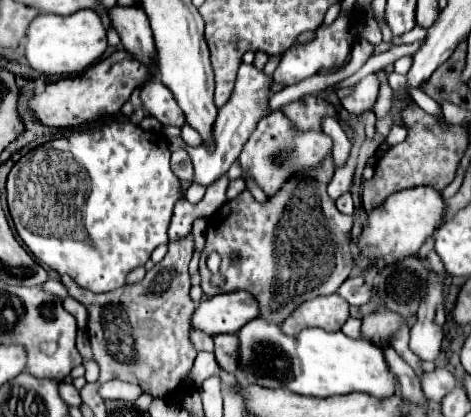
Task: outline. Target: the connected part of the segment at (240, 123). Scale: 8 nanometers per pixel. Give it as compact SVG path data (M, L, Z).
M241 63L239 73L237 73L235 91L233 91L231 99L225 103L225 107L219 109L219 115L213 123L213 147L209 149L203 145L199 145L199 147L187 147L185 145L185 149L193 161L193 167L195 167L193 183L197 183L201 187L209 187L211 183L215 183L219 177L223 177L229 171L229 167L239 157L243 143L249 139L255 125L259 123L259 119L269 113L269 109L267 109L269 95L271 95L269 85L271 85L271 77L265 77L263 71L257 71L253 65Z

